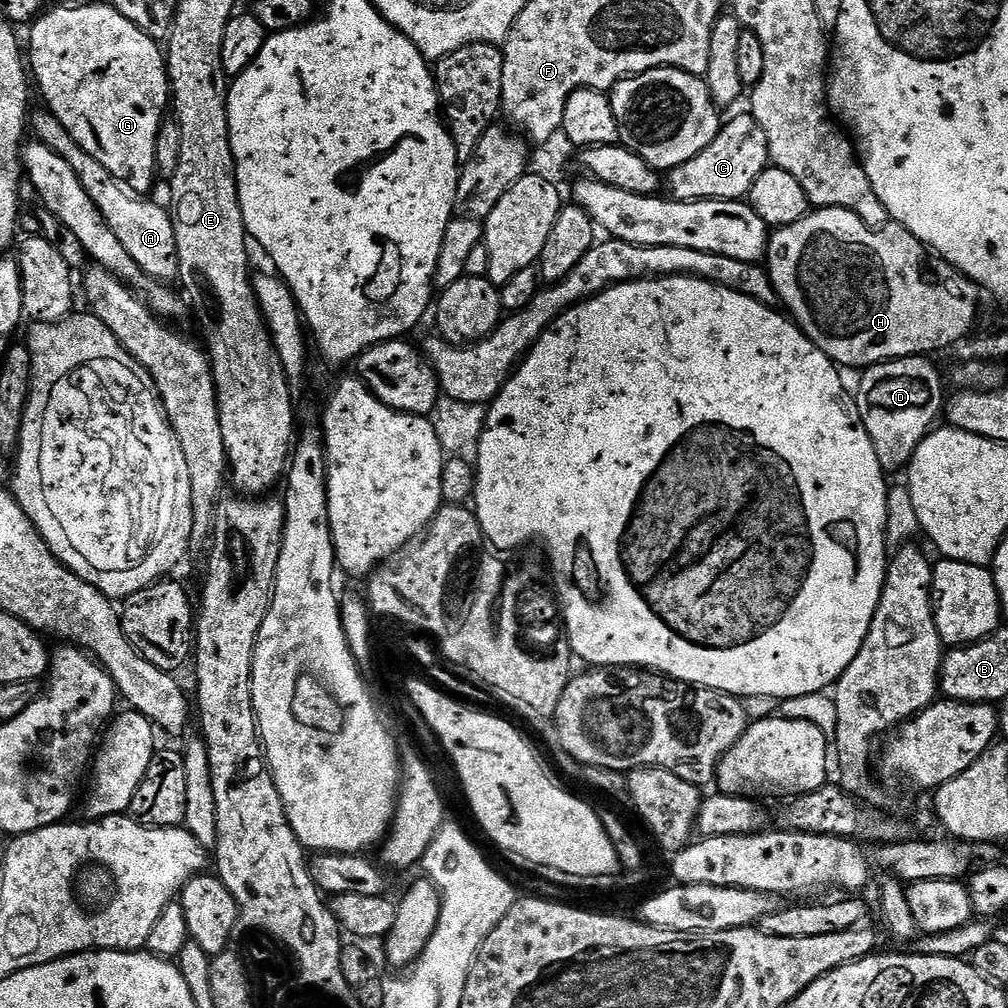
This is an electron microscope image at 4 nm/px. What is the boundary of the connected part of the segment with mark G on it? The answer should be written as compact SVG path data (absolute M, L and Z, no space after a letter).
M104 2L104 4L76 4L73 8L52 8L49 12L48 10L49 8L43 14L36 16L34 23L31 25L32 33L29 34L28 40L26 36L26 48L30 53L30 72L34 77L35 87L36 84L40 87L40 92L44 95L45 102L48 103L45 104L47 111L51 112L54 118L58 118L58 122L62 122L62 126L66 126L66 130L74 138L74 142L78 142L78 146L82 150L86 150L86 154L90 154L90 158L102 162L102 166L106 166L106 170L110 170L110 174L114 174L114 178L118 178L121 184L133 188L135 192L141 194L151 193L152 183L158 180L156 139L158 138L160 125L166 119L164 108L166 112L170 104L166 56L161 45L159 48L152 41L155 39L149 33L138 30L138 26L134 26L134 22L130 17L118 14L118 10L108 2Z

